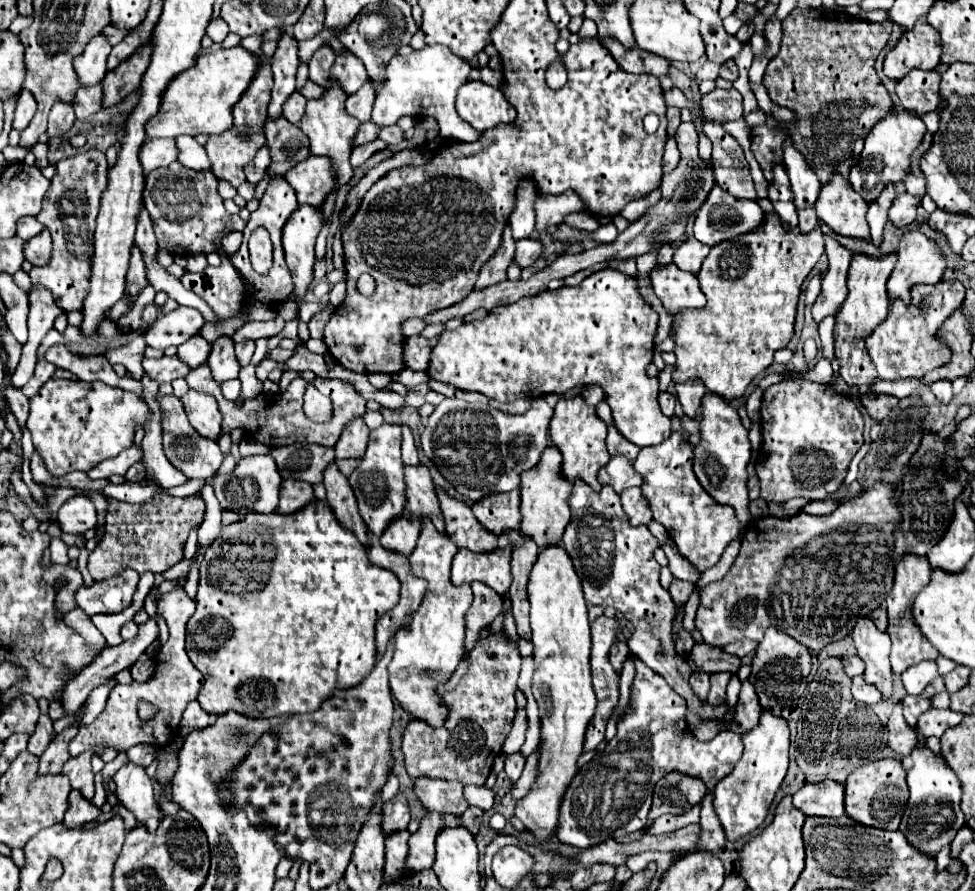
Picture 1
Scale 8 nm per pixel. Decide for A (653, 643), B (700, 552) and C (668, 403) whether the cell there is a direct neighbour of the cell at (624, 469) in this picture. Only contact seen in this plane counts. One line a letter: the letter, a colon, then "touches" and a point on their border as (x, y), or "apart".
A: touches (612, 487)
B: touches (638, 472)
C: apart

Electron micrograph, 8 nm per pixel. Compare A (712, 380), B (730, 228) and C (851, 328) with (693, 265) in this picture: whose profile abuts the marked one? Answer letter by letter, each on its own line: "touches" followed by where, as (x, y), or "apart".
A: touches (703, 259)
B: touches (701, 241)
C: apart

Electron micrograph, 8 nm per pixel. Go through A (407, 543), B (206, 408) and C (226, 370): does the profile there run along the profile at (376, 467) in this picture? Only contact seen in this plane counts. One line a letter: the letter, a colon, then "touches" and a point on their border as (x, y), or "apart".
A: touches (390, 523)
B: apart
C: apart

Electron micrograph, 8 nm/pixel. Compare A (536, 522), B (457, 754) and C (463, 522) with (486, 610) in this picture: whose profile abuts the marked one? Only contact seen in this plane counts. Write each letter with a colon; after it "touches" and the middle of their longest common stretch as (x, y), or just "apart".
A: apart
B: touches (478, 640)
C: apart

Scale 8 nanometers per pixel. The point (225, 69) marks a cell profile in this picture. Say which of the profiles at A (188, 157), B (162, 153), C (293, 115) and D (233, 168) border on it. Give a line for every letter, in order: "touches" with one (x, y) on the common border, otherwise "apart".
A: touches (184, 134)
B: touches (161, 137)
C: apart
D: touches (239, 99)

